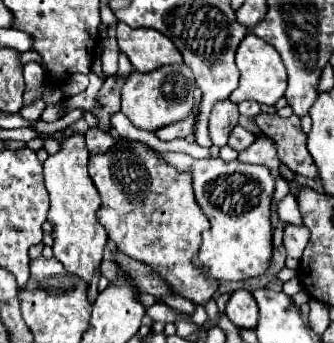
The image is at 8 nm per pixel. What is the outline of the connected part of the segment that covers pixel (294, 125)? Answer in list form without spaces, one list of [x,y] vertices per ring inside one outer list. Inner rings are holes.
[[[259,113],[255,117],[257,127],[275,141],[279,159],[293,169],[297,175],[305,177],[317,177],[317,165],[313,157],[305,149],[305,137],[301,133],[301,119],[297,115],[291,115],[287,119],[281,119],[279,115]]]

